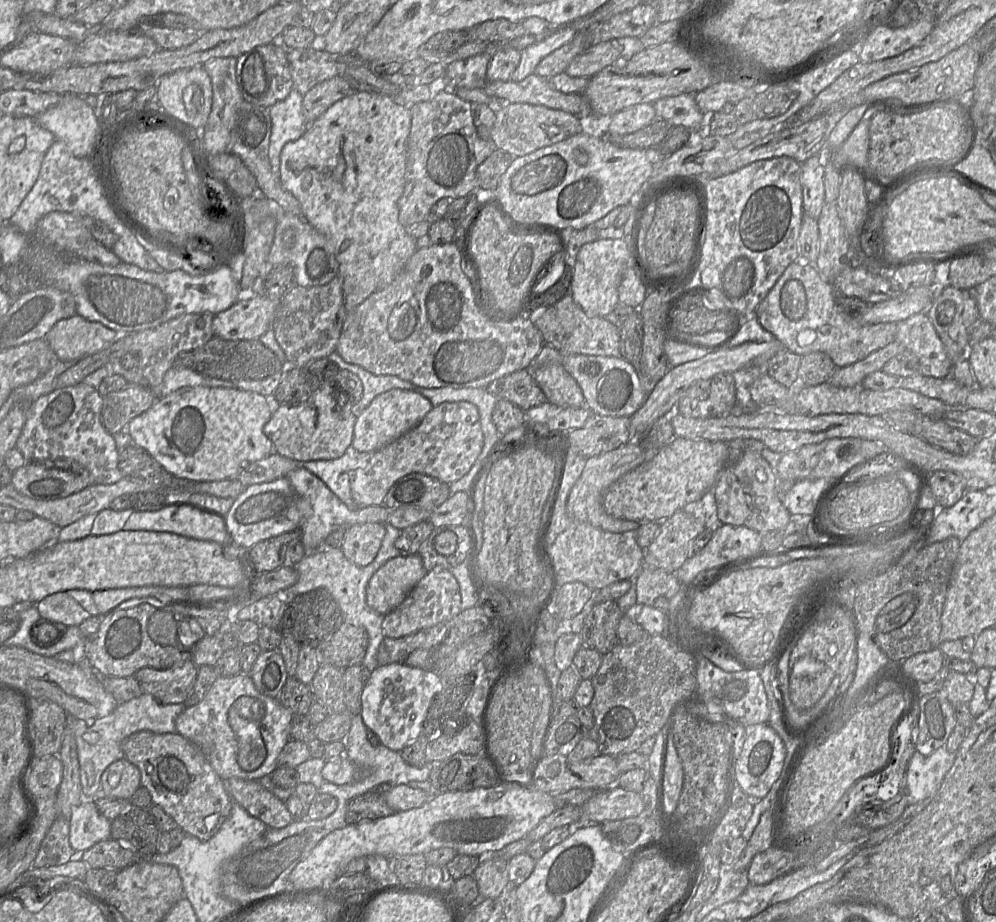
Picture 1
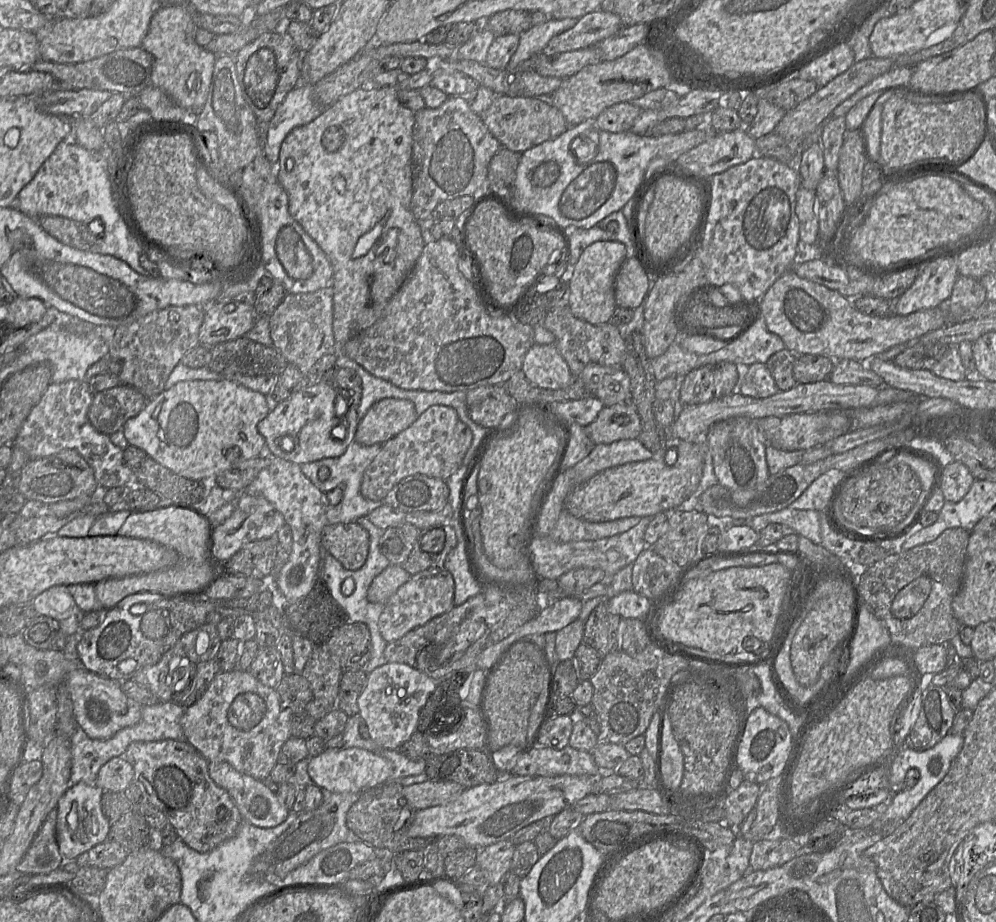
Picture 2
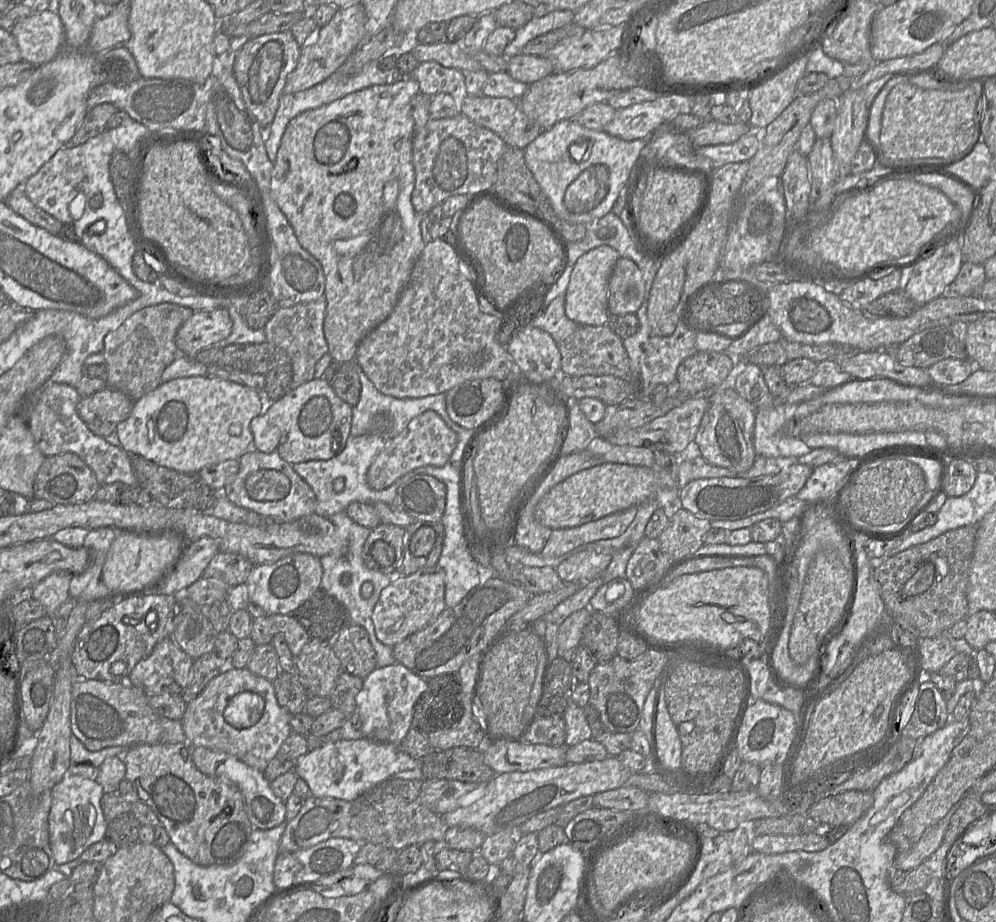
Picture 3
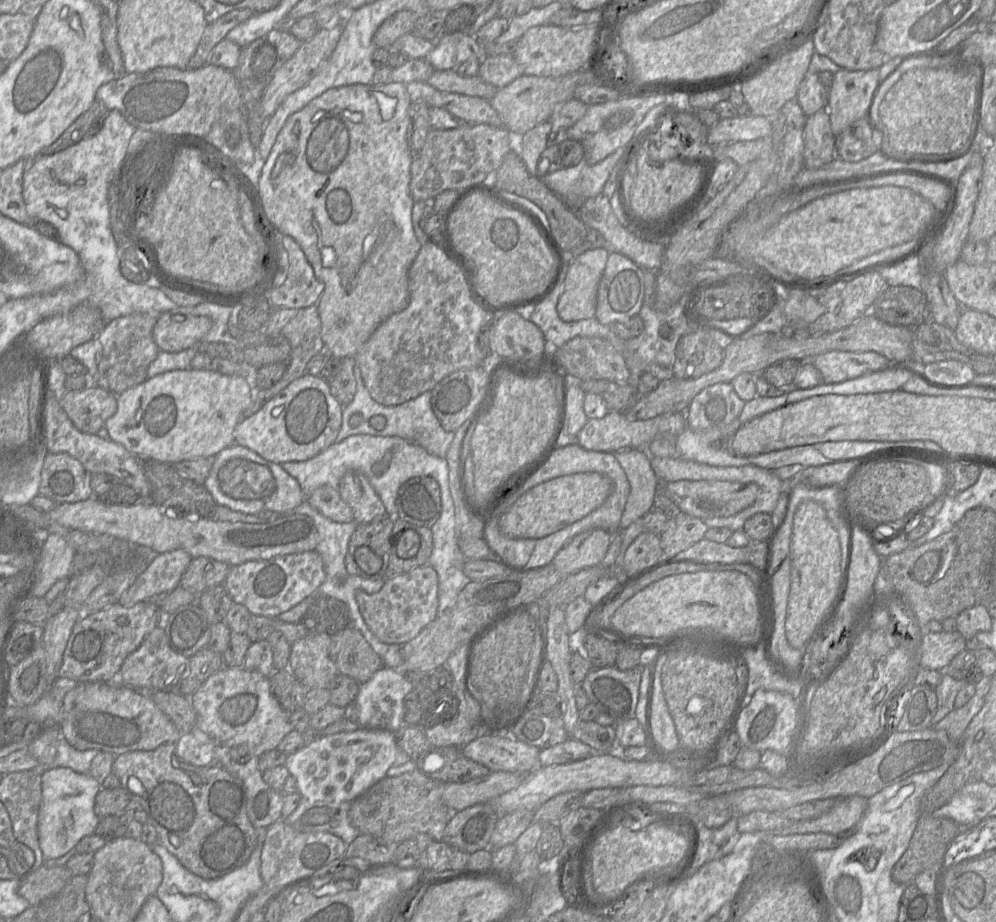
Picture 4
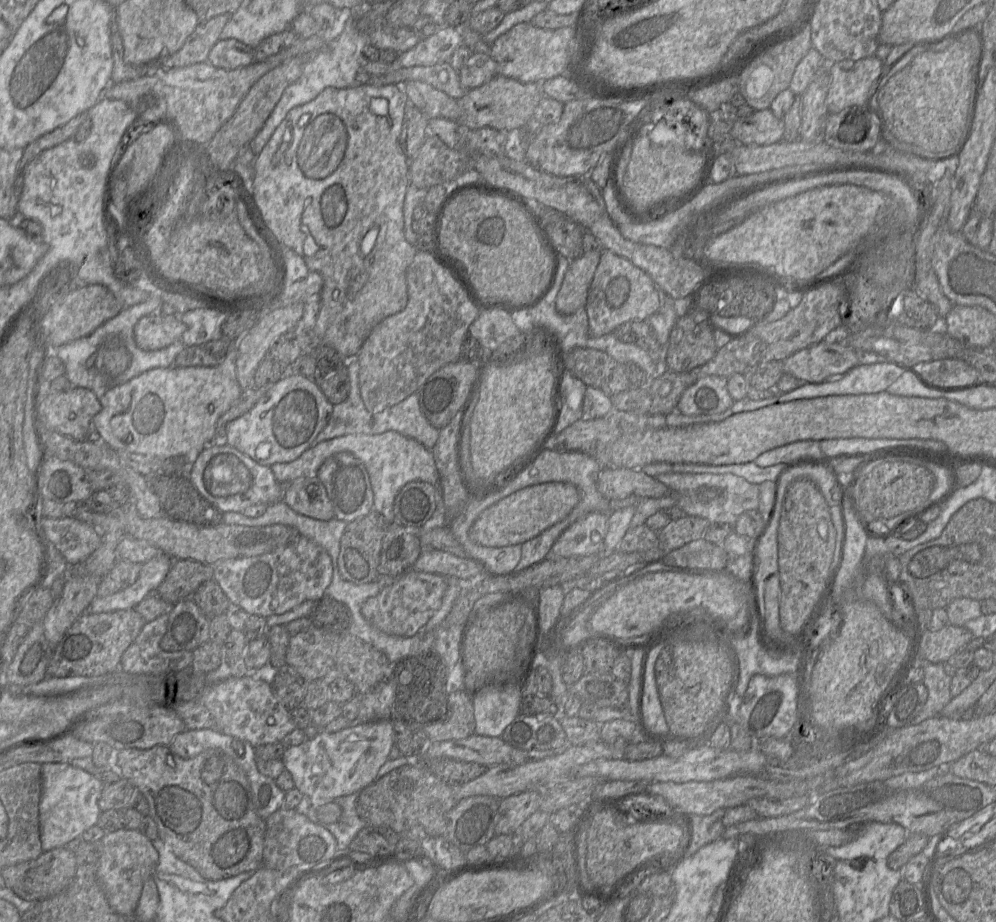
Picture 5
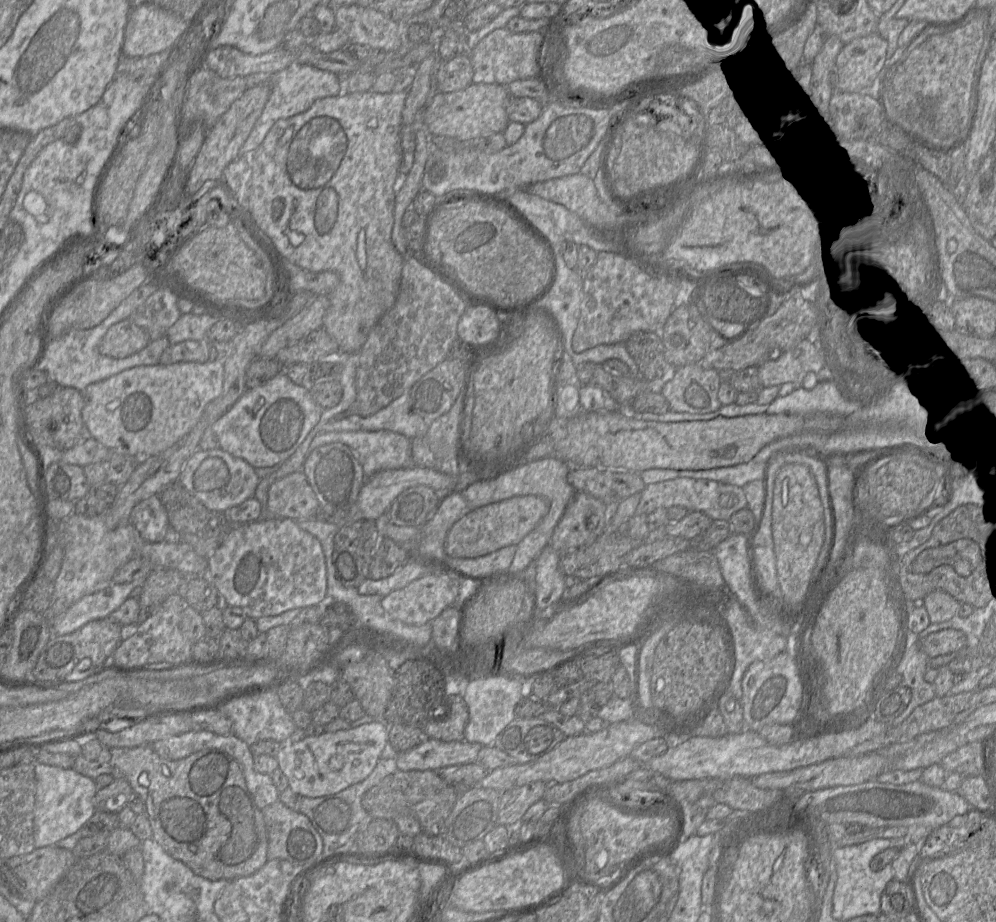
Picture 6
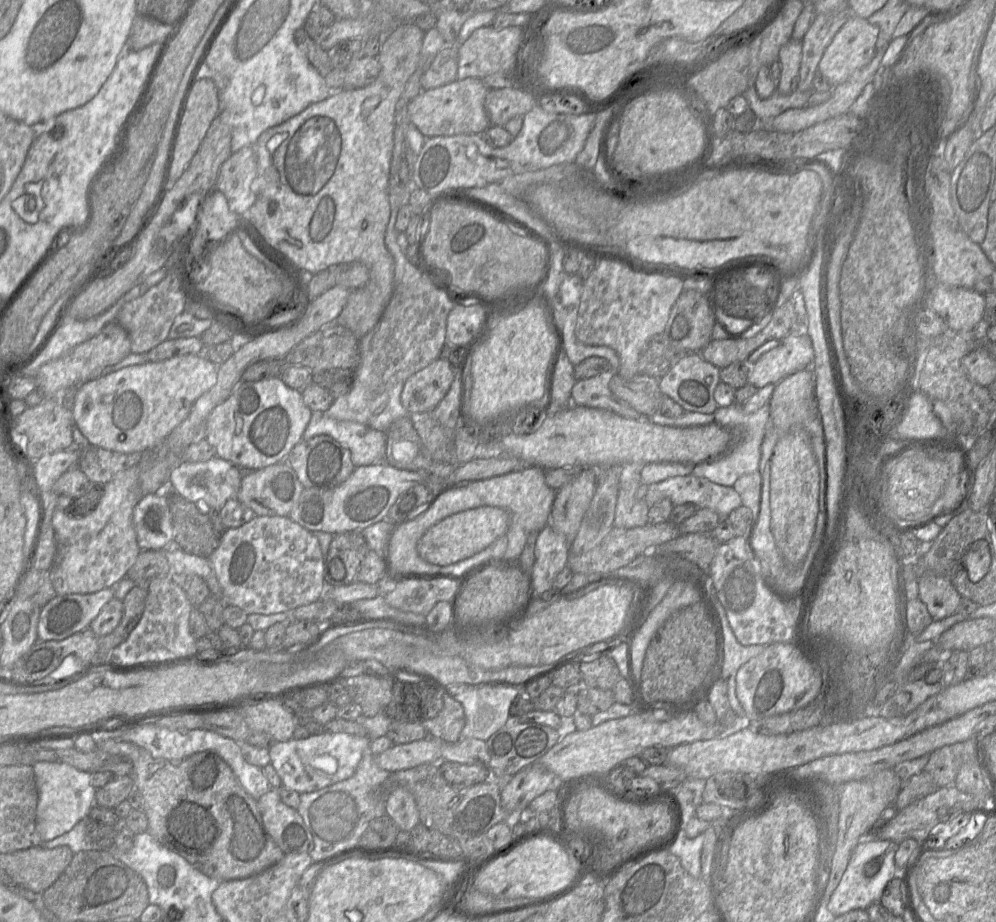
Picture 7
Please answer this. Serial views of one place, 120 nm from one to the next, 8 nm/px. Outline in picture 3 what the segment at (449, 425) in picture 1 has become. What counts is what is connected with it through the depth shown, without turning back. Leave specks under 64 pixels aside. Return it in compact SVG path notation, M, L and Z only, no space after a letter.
M427 410L413 418L408 426L392 440L386 440L382 451L373 459L366 480L373 490L383 490L403 475L423 466L445 465L457 445L458 435L450 429L433 410Z

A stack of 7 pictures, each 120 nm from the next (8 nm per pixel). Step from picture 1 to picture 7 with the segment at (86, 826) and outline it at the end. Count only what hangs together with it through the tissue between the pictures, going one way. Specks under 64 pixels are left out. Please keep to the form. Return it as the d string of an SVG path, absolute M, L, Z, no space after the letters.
M56 761L37 762L32 765L38 793L36 831L41 842L53 840L70 831L83 820L95 803L96 790L91 785L91 773Z

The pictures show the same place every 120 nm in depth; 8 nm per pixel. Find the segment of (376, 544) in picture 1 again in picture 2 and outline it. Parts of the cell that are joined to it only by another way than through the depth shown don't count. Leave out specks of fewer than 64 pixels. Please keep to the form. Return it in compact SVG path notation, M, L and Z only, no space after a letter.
M357 522L327 524L322 532L322 548L344 568L356 571L367 560L369 534Z

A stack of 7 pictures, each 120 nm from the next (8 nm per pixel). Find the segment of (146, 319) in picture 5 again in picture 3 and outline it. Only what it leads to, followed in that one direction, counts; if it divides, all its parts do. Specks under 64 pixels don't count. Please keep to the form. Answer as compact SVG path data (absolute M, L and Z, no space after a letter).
M224 308L195 311L177 331L175 341L179 353L194 356L204 348L223 344L232 332L232 326L232 319Z

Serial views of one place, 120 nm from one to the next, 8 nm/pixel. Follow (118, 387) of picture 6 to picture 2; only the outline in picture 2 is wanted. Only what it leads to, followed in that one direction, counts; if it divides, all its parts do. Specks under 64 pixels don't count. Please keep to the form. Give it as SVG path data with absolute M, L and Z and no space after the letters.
M188 380L176 383L151 400L138 415L123 425L129 445L145 451L172 472L191 480L211 481L219 473L255 457L271 457L257 424L268 413L266 397L257 391L227 380Z

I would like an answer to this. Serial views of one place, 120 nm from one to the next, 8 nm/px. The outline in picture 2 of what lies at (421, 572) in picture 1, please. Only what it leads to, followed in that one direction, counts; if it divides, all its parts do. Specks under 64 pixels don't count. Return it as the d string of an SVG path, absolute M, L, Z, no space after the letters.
M390 564L372 581L367 592L368 601L385 604L410 577L402 565Z

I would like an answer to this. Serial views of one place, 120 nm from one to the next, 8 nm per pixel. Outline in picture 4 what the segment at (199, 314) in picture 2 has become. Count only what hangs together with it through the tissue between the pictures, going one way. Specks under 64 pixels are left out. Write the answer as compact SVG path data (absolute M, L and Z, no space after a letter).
M135 312L107 322L97 335L103 350L95 385L119 395L148 379L148 368L160 351L153 339L153 328L160 314Z

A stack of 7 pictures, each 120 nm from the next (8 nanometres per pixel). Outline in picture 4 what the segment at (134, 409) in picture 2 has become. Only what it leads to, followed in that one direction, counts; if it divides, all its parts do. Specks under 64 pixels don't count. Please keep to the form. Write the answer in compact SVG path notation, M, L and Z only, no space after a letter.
M95 384L56 396L75 427L86 434L97 434L118 409L117 396Z

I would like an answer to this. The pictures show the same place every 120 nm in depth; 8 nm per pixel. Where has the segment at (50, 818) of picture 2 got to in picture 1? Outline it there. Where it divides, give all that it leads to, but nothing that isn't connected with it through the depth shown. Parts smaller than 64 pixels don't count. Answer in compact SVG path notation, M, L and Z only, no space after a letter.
M58 816L41 843L33 867L45 868L67 863L75 850L69 842L69 819Z

